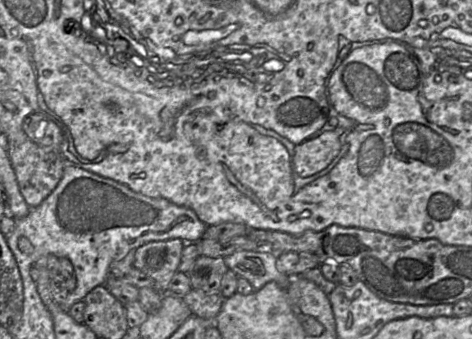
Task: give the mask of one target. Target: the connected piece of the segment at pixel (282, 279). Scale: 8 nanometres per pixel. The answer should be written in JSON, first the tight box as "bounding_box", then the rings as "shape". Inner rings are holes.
{"bounding_box":[224,251,291,291],"shape":[[[236,251],[224,257],[224,262],[229,270],[247,279],[255,291],[270,281],[275,281],[283,288],[287,288],[291,277],[276,268],[279,255],[281,254],[269,251]]]}

